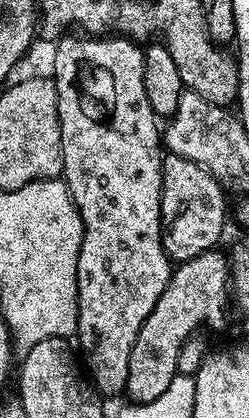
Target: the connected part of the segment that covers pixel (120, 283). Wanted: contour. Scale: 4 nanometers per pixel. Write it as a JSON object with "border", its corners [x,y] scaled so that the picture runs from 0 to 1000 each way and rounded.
{"border":[[[257,81],[241,98],[225,105],[225,136],[209,144],[209,165],[201,165],[205,179],[217,184],[225,196],[225,213],[233,215],[233,282],[241,285],[241,309],[249,311],[249,330],[241,333],[241,347],[249,349],[249,378],[257,380],[257,409],[249,414],[249,428],[257,443],[273,450],[273,462],[289,467],[289,481],[297,493],[313,502],[313,512],[329,522],[329,541],[337,543],[337,567],[329,569],[329,589],[321,591],[321,605],[313,608],[313,656],[305,658],[305,720],[313,722],[313,751],[305,754],[305,792],[297,797],[301,811],[321,811],[321,833],[337,840],[337,856],[329,847],[329,871],[345,883],[353,878],[349,897],[361,902],[361,919],[373,931],[406,950],[486,945],[502,935],[510,923],[510,888],[522,868],[522,842],[538,830],[542,811],[554,809],[554,794],[570,787],[570,775],[586,768],[590,754],[618,737],[618,727],[647,711],[651,699],[671,684],[675,670],[687,665],[691,648],[699,644],[695,624],[675,620],[667,605],[659,605],[659,560],[643,553],[643,486],[651,483],[651,455],[655,455],[655,383],[651,371],[651,306],[635,294],[631,273],[606,261],[602,242],[586,230],[582,199],[574,196],[574,144],[582,117],[566,112],[550,98],[518,96],[510,86],[478,81]]]}

